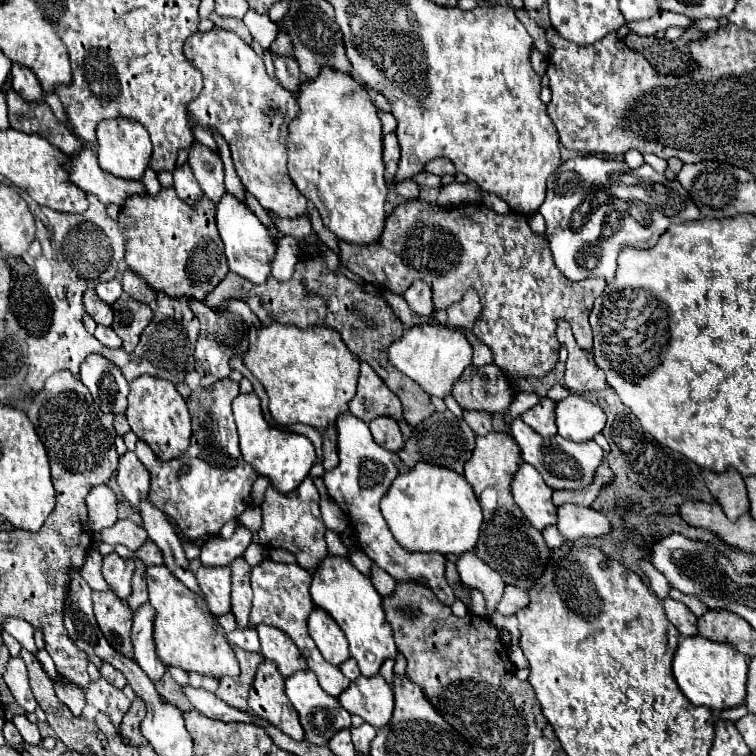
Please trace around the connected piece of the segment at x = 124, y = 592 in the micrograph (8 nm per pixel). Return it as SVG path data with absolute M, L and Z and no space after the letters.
M109 554L103 558L103 578L107 580L109 588L127 602L127 596L131 596L131 578L133 578L133 560L125 560L119 554Z

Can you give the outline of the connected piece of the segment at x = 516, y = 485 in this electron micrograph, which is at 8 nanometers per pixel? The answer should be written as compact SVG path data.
M519 464L513 478L513 498L531 526L539 532L557 524L557 506L551 502L551 494L553 490L543 482L541 474L531 464Z

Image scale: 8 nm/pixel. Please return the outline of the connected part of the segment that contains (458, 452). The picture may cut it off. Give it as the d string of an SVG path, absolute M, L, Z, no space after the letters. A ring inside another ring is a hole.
M443 410L443 412L433 412L433 416L413 426L413 434L399 450L399 458L407 468L413 468L417 462L427 462L463 474L463 466L471 458L473 448L475 448L475 432L469 428L469 424L453 416L449 410Z

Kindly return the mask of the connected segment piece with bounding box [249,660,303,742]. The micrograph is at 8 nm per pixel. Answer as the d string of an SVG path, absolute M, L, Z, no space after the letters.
M261 662L249 692L249 708L255 716L273 724L293 740L303 740L303 726L285 694L285 678L275 668L275 662Z

